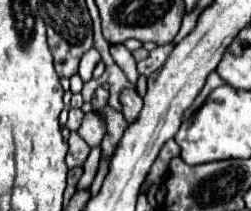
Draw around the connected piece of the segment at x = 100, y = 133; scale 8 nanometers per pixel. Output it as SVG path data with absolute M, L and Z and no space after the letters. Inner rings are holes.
M92 111L92 113L84 115L84 121L82 121L80 129L78 129L78 135L80 135L90 147L96 147L96 145L100 145L102 137L104 137L104 131L106 131L106 125L104 125L102 117Z

